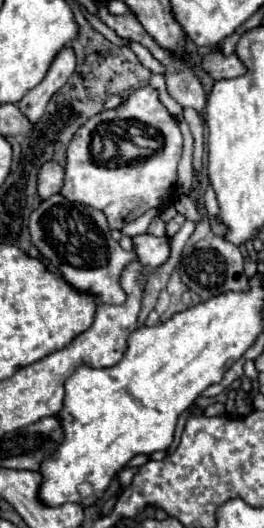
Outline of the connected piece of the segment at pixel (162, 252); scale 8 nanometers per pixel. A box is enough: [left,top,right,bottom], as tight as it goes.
[134,235,170,267]

